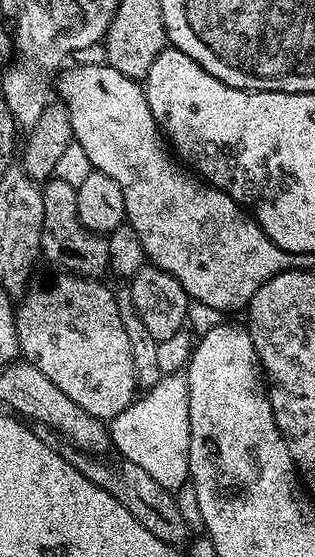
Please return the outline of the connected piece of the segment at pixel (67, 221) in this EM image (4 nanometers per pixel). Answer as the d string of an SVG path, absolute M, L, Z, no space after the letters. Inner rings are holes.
M51 179L45 182L44 188L42 189L42 198L44 199L44 227L42 228L42 251L41 256L43 258L47 257L48 260L51 261L52 264L55 265L55 270L65 271L68 273L73 273L76 277L88 277L91 279L101 278L105 274L107 270L110 268L110 256L108 255L108 243L106 242L106 237L99 235L97 233L93 233L90 229L86 229L84 227L84 223L80 223L80 219L78 218L78 208L76 207L76 195L78 194L77 188L73 185L69 185L68 183L64 183L63 181L57 179Z

